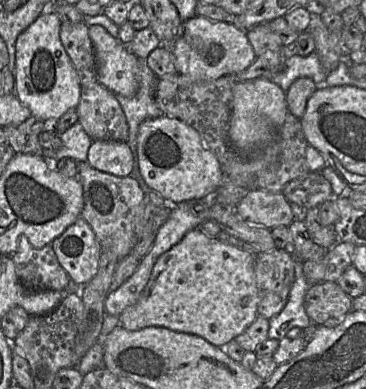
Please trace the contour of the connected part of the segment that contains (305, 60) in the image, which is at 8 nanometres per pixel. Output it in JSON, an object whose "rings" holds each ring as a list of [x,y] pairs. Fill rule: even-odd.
{"rings":[[[314,51],[308,56],[291,55],[284,63],[282,71],[275,72],[269,80],[286,92],[291,84],[300,77],[311,78],[318,85],[325,82],[327,74]]]}

